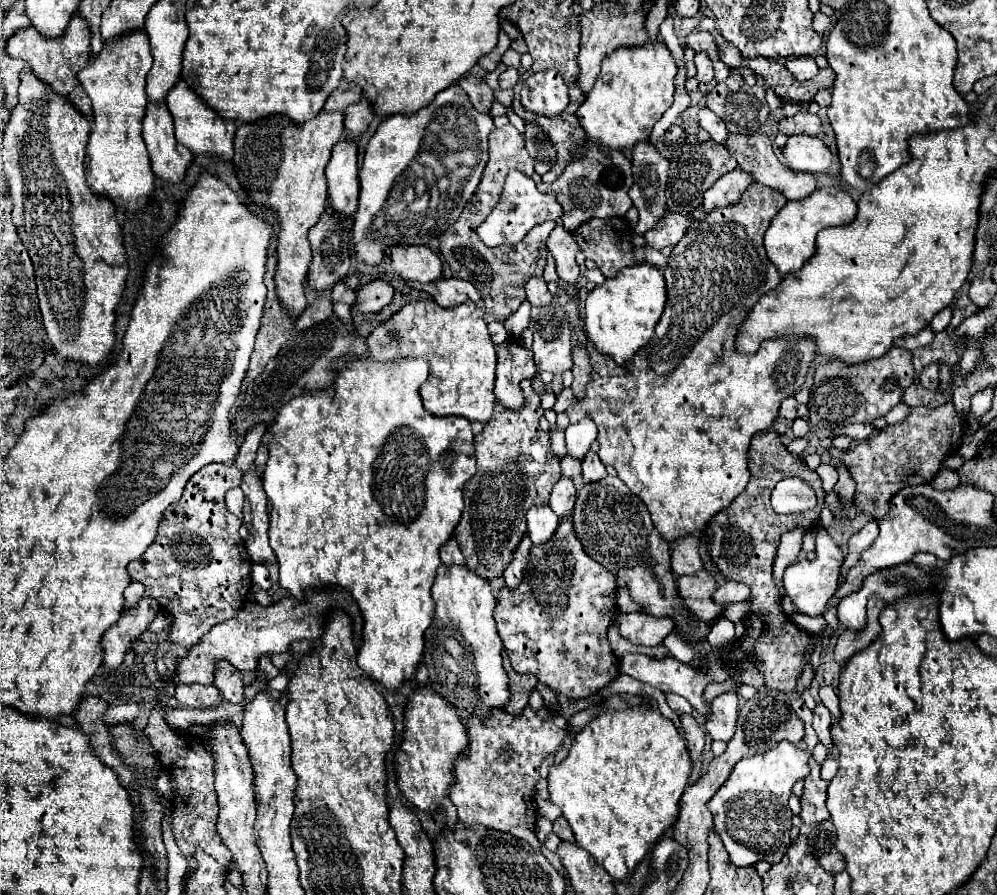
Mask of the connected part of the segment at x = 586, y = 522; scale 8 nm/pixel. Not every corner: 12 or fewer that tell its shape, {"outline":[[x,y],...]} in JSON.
{"outline":[[617,476],[577,492],[587,556],[691,648],[711,624],[679,600],[667,542]]}

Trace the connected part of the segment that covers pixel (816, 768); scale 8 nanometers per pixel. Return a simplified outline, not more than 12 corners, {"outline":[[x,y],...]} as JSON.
{"outline":[[809,758],[801,798],[803,824],[829,818],[825,806],[829,782],[821,778],[821,766]]}

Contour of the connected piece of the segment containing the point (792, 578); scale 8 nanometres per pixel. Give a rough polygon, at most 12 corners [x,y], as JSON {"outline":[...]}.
{"outline":[[821,526],[817,558],[785,570],[785,592],[815,618],[837,592],[841,550]]}

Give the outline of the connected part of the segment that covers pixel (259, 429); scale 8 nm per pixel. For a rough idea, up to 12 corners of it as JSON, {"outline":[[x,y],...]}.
{"outline":[[257,424],[243,438],[233,466],[251,472],[265,426]]}

